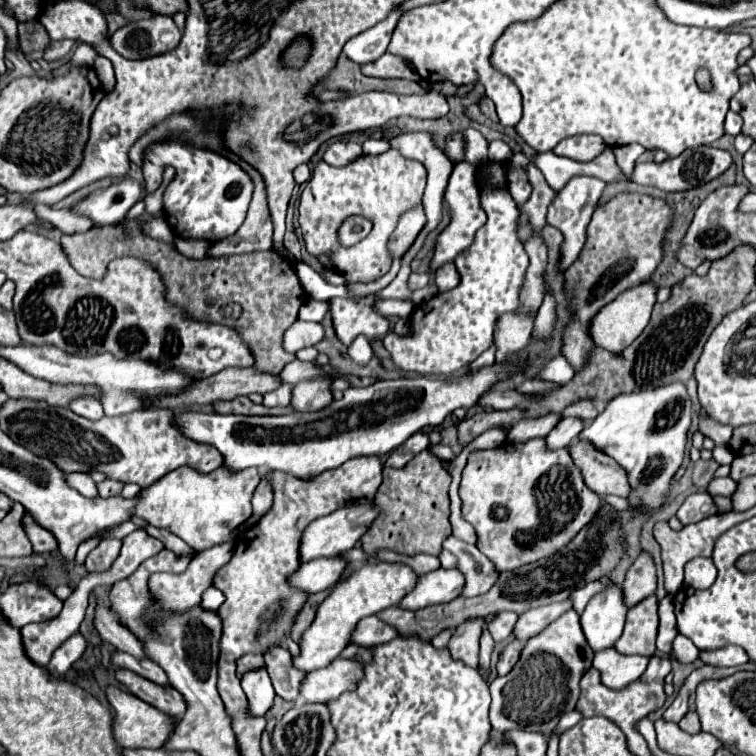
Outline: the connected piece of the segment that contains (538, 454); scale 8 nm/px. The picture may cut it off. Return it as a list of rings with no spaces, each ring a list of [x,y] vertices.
[[[544,438],[528,440],[524,444],[504,442],[494,450],[470,452],[468,462],[462,470],[460,498],[462,518],[470,522],[478,534],[476,546],[494,562],[496,570],[500,572],[516,570],[524,564],[532,564],[540,558],[556,554],[594,518],[596,510],[600,508],[600,498],[584,484],[578,466],[568,454],[568,448],[550,452],[546,450]]]

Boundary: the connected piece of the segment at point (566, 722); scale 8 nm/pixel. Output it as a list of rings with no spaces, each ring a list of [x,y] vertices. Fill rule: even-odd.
[[[574,710],[574,712],[570,712],[570,714],[564,714],[562,718],[560,718],[560,722],[558,722],[558,728],[554,730],[558,736],[562,736],[566,730],[570,730],[572,726],[576,726],[578,722],[582,720],[582,716]]]

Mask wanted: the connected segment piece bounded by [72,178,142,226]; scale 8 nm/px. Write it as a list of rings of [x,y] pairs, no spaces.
[[[124,178],[120,184],[112,184],[106,190],[90,194],[72,210],[90,216],[94,220],[94,226],[110,226],[126,218],[126,212],[138,202],[140,190],[142,186],[136,180]]]

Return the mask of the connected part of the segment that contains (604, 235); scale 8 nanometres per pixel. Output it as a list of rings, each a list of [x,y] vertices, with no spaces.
[[[618,194],[604,206],[596,208],[596,212],[588,224],[588,238],[586,238],[584,250],[580,252],[580,258],[566,270],[568,290],[574,298],[574,316],[564,334],[562,354],[572,364],[574,372],[580,372],[580,368],[584,368],[588,364],[592,352],[596,350],[592,336],[588,336],[588,324],[596,316],[596,310],[602,310],[618,294],[622,294],[624,290],[628,290],[652,276],[652,272],[656,270],[656,266],[662,258],[662,238],[664,238],[670,222],[672,222],[672,210],[666,206],[666,202],[660,198],[644,196],[644,194]]]

